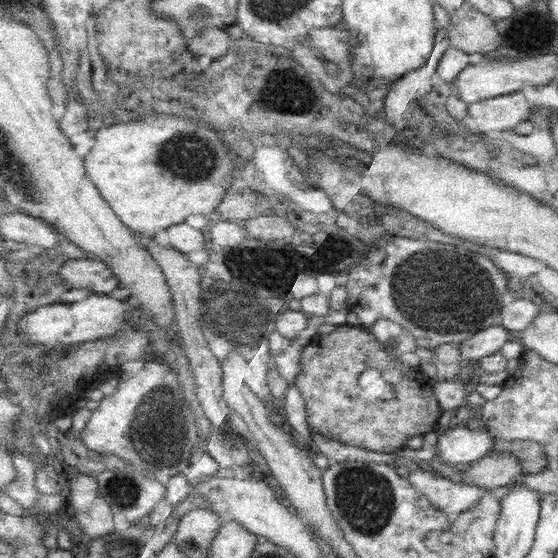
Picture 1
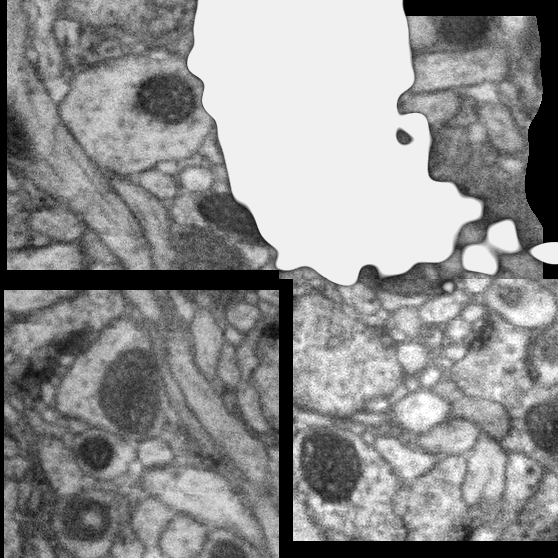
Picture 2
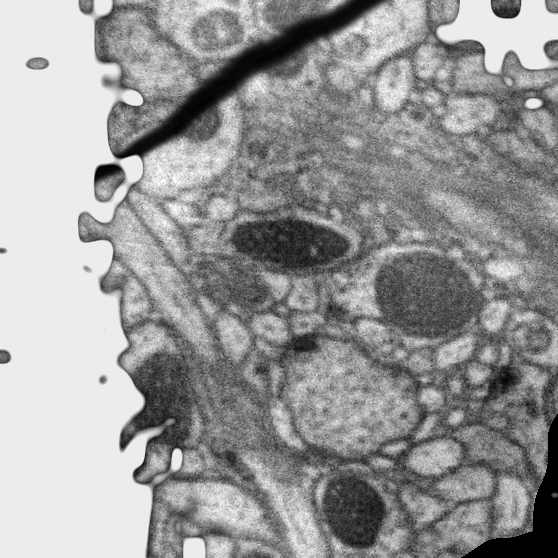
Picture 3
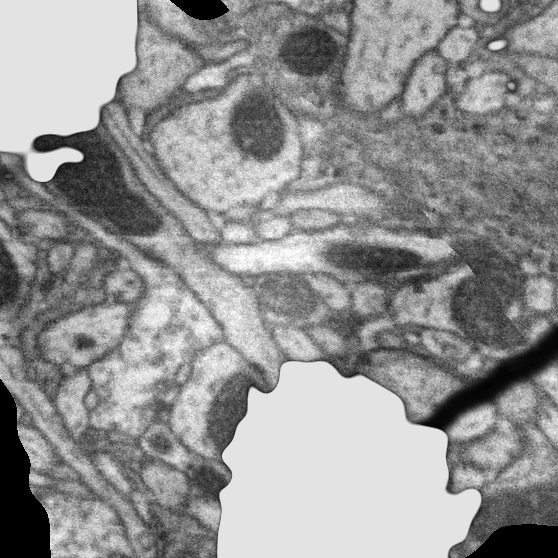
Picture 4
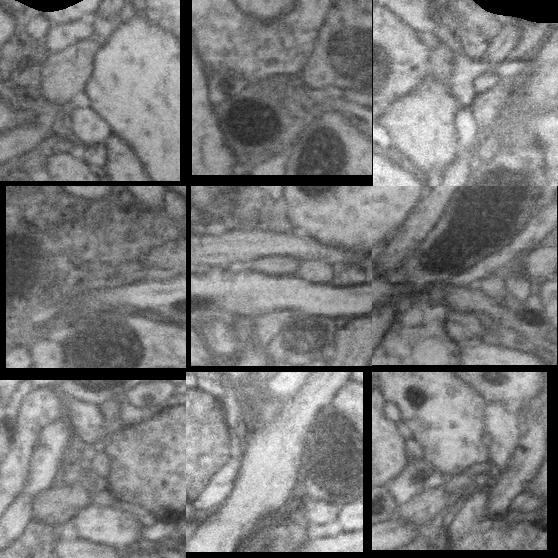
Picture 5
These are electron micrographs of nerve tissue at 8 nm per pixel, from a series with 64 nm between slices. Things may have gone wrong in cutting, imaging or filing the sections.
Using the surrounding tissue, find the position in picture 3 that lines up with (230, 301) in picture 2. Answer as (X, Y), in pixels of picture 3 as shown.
(259, 311)

